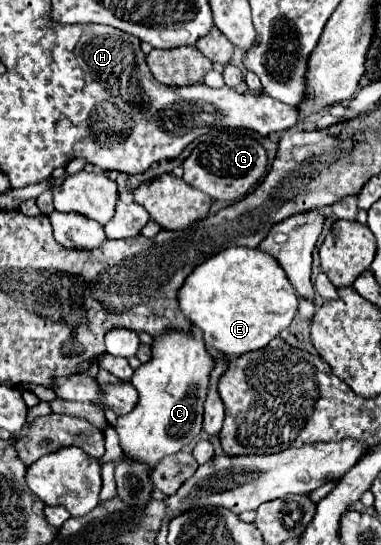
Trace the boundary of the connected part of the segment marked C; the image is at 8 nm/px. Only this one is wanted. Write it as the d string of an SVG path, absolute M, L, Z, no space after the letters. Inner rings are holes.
M167 330L153 338L151 360L141 364L131 376L139 400L129 414L117 418L115 426L127 458L155 468L163 456L175 454L195 442L201 432L211 368L215 368L215 358L209 354L205 342L197 340L193 332Z

